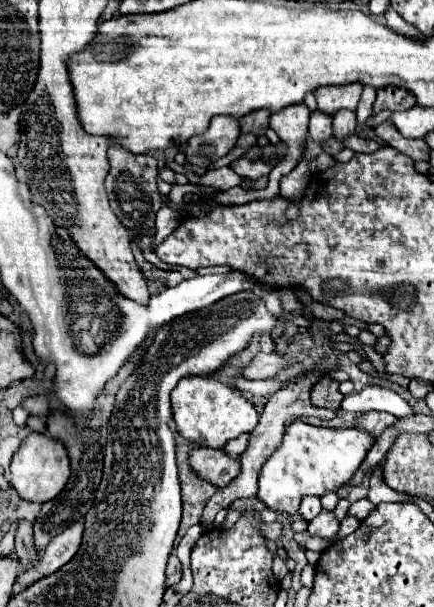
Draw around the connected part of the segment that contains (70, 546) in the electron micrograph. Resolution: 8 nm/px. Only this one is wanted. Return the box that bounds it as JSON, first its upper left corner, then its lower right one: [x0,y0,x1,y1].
[16,521,84,585]

